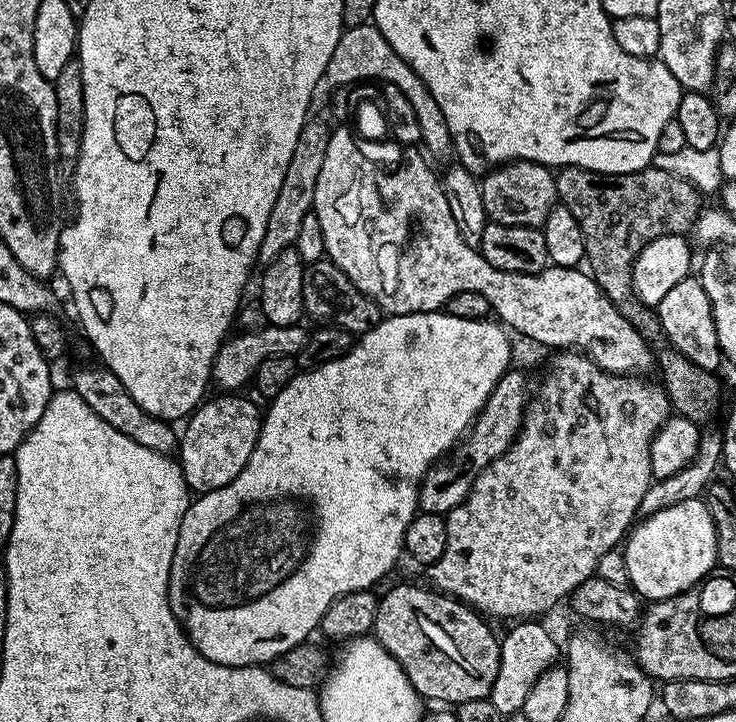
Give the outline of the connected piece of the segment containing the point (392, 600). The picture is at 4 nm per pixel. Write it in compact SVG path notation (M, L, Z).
M396 584L389 590L385 596L379 597L380 605L376 611L376 626L374 629L374 639L383 646L391 656L396 659L398 666L402 666L402 670L406 674L406 678L410 678L410 682L414 686L414 690L425 701L441 700L444 706L459 706L462 702L474 702L475 700L487 700L491 697L492 687L494 686L494 678L498 678L498 662L500 661L500 640L498 636L488 629L489 621L485 619L481 613L474 608L469 608L462 600L457 600L454 596L445 596L443 592L433 590L431 587L423 586L419 588L416 584Z

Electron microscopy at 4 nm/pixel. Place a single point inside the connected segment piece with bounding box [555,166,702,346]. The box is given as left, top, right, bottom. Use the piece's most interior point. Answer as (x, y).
(620, 215)

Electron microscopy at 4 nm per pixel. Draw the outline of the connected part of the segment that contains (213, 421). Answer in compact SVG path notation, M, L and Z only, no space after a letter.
M216 394L220 396L216 396L211 400L211 398L205 399L203 403L197 407L196 411L192 413L191 416L187 417L186 423L183 425L182 431L178 436L178 463L180 469L182 470L182 474L184 475L184 480L188 483L189 489L193 493L203 494L206 492L213 492L214 490L218 490L222 486L226 486L230 482L234 482L234 478L238 478L238 474L242 469L246 466L246 462L250 458L250 454L254 454L254 446L258 442L258 434L260 433L260 426L262 423L262 408L259 408L258 405L255 404L252 400L247 400L246 397L240 396L244 394Z

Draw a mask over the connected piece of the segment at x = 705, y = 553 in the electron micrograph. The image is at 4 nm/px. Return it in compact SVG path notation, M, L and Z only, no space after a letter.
M703 499L678 502L658 514L643 517L629 531L622 551L628 583L637 596L648 602L674 598L699 584L717 567L714 518Z

